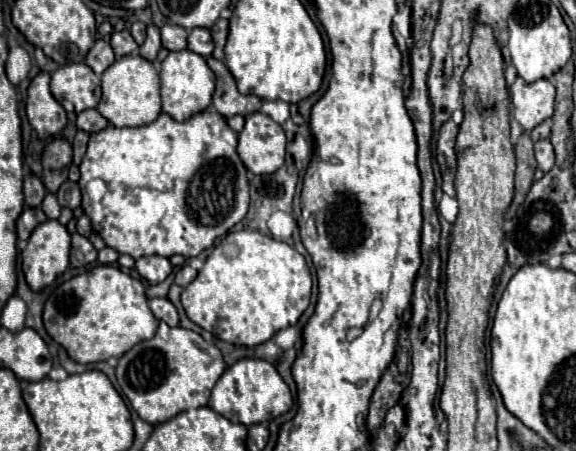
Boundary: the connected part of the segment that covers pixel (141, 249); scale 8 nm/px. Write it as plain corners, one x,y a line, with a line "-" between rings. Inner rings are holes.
201,112
185,122
175,122
167,114
159,114
155,122
139,128
107,126
105,130
91,134
87,152
79,166
79,188
83,192
81,208
89,216
93,232
99,234
109,248
117,250
119,254
127,254
133,260
153,254
163,258
169,258
173,254
179,254
183,258
199,256
247,214
247,170
239,160
235,148
237,134
217,112
-
93,178
101,178
107,184
107,194
101,202
93,202
85,192
87,182

